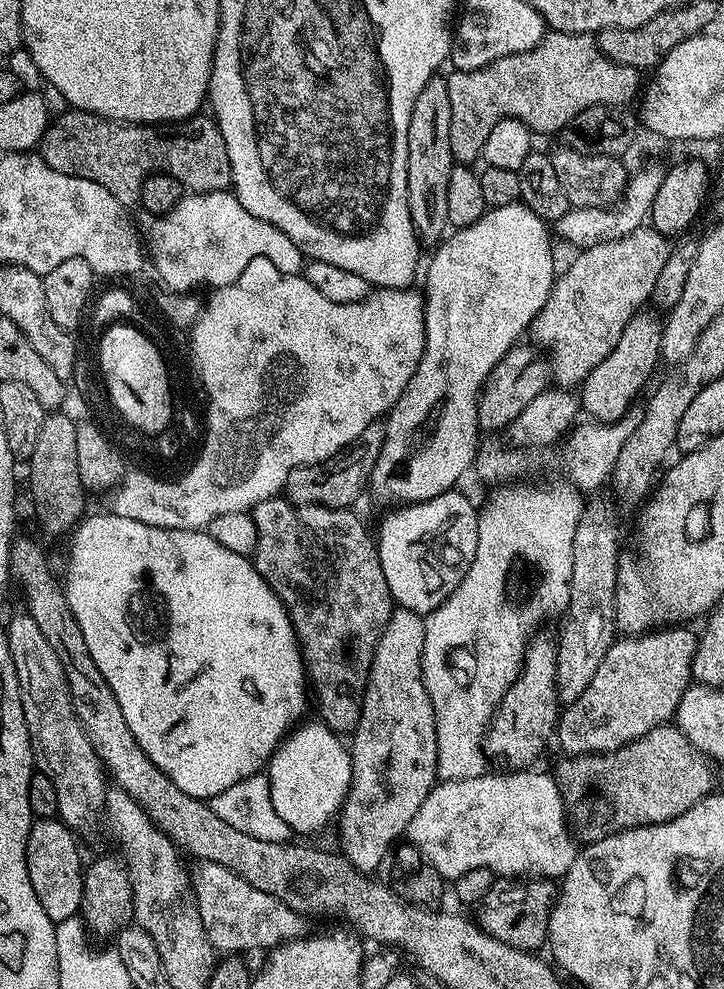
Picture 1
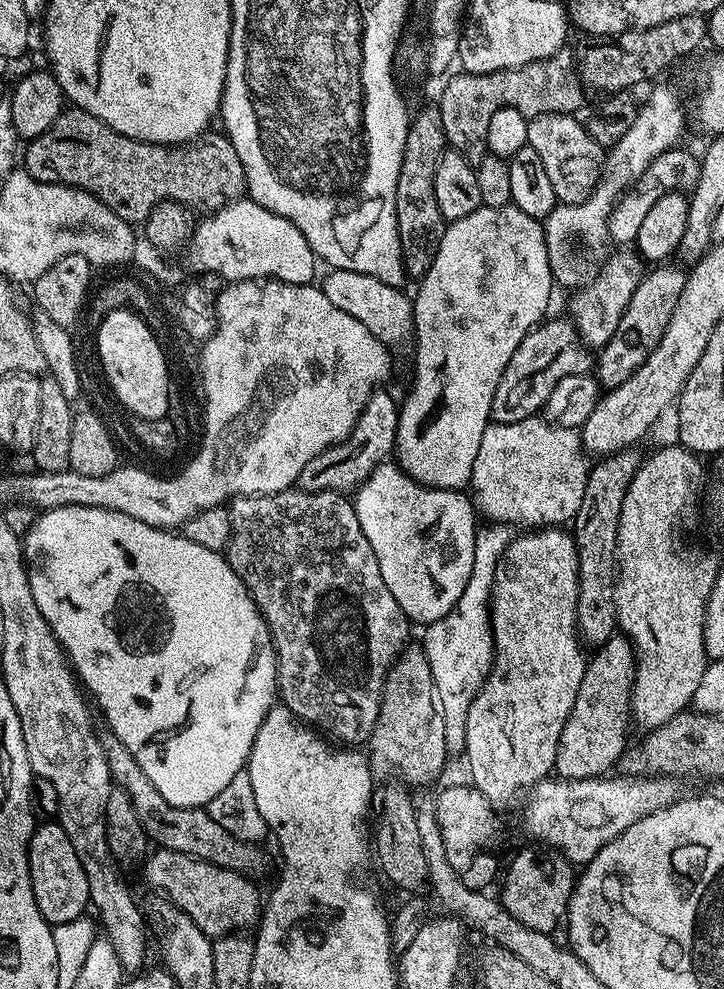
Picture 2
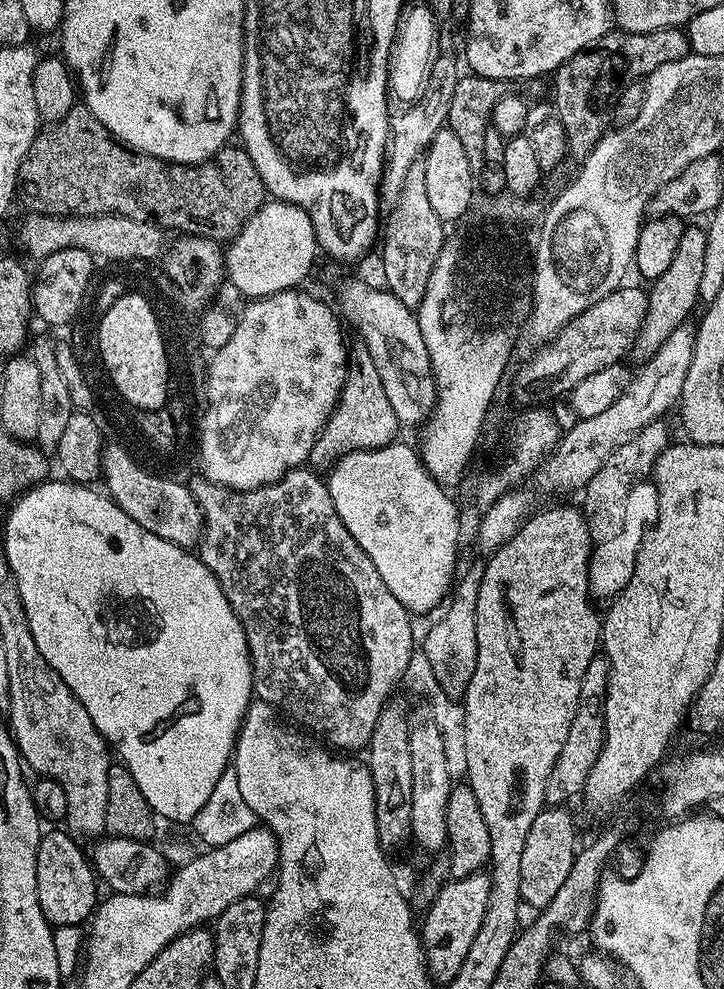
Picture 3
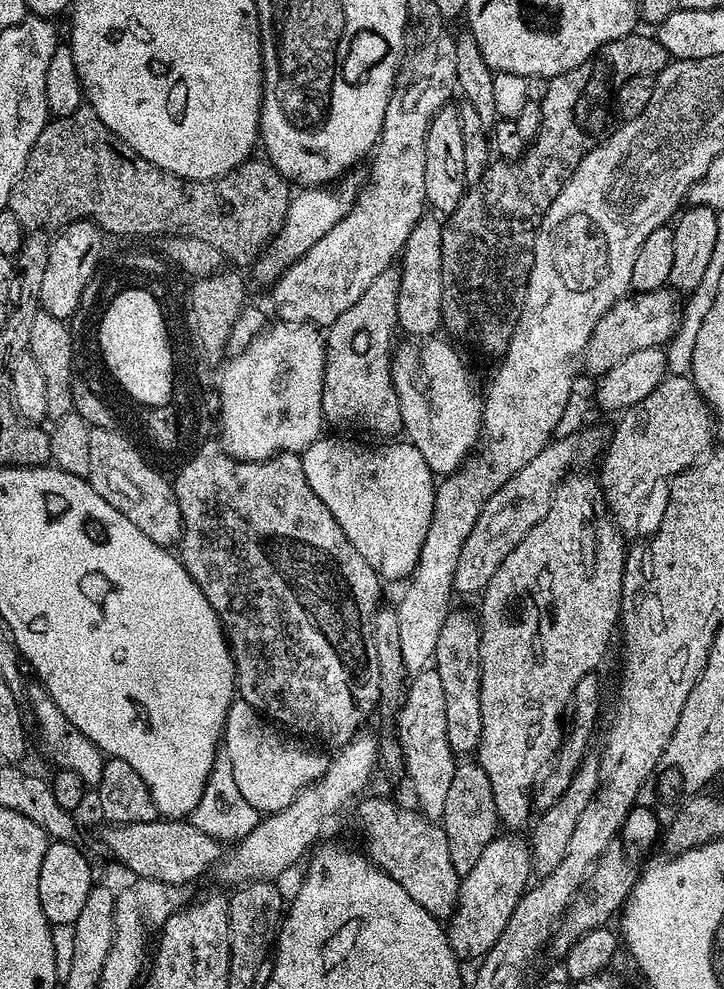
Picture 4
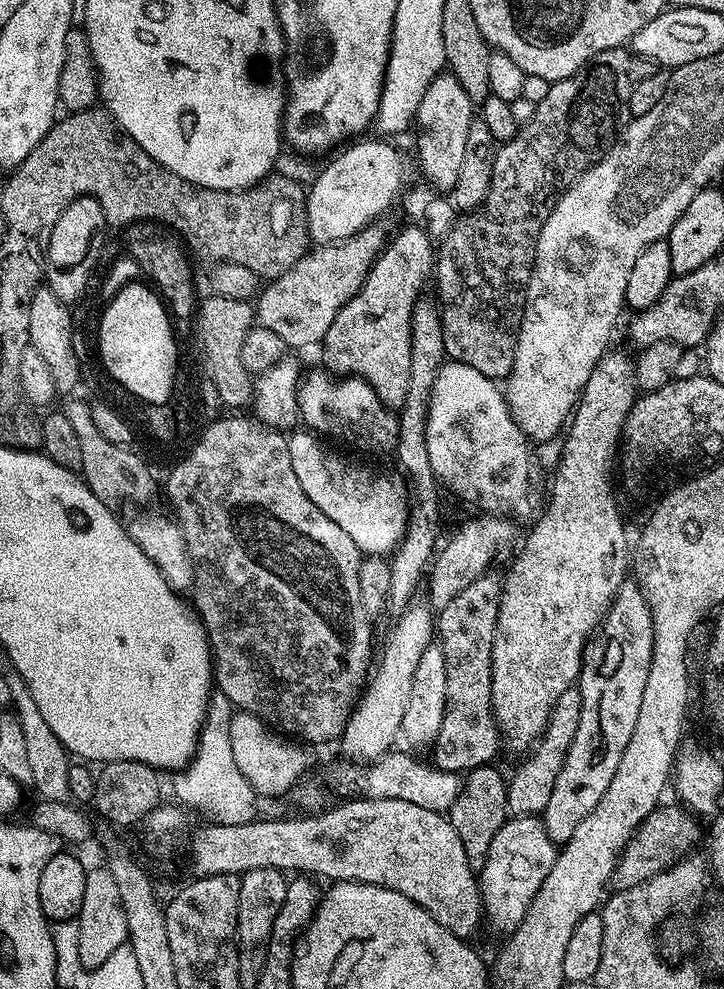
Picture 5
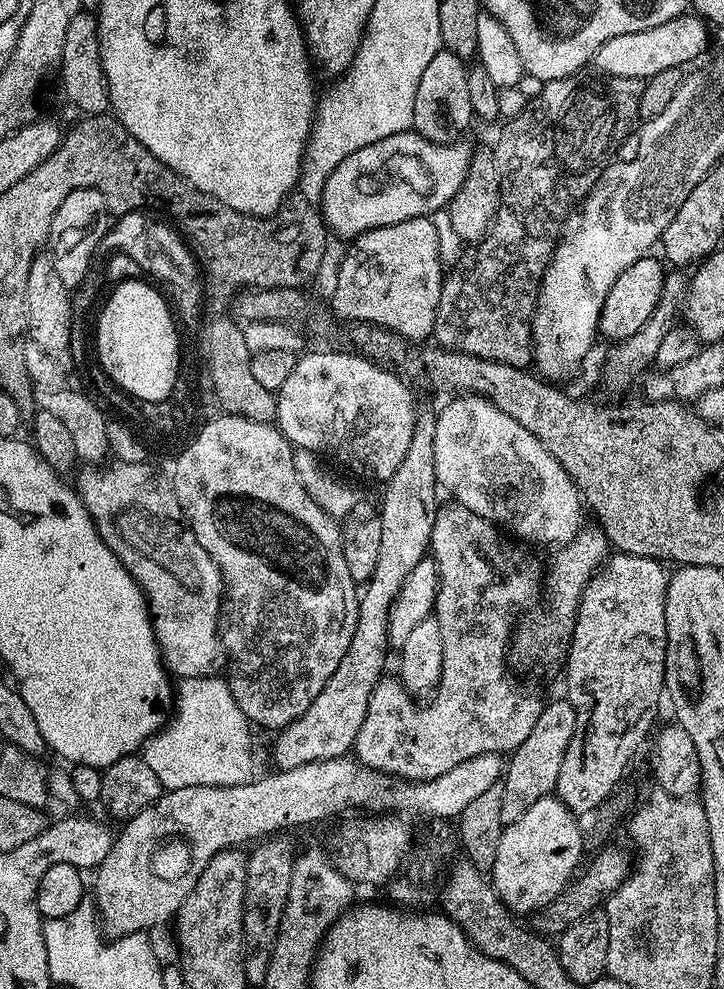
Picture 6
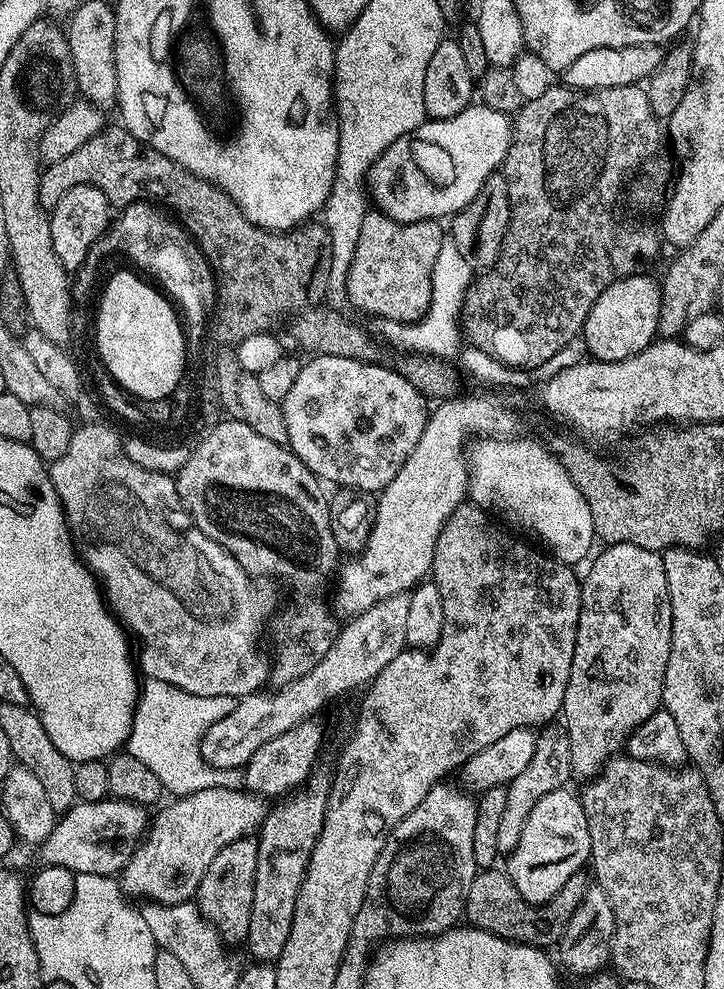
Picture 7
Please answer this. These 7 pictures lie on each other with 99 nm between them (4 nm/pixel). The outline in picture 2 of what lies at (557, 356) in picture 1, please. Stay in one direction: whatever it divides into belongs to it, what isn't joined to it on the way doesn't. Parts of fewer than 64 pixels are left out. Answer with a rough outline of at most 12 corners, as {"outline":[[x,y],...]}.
{"outline":[[609,255],[567,315],[599,350],[640,281],[641,257]]}

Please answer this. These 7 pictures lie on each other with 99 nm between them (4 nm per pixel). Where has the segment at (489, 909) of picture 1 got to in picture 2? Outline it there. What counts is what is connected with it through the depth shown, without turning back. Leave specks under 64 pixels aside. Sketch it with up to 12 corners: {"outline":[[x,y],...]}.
{"outline":[[524,848],[498,899],[522,926],[565,923],[578,872],[557,848]]}

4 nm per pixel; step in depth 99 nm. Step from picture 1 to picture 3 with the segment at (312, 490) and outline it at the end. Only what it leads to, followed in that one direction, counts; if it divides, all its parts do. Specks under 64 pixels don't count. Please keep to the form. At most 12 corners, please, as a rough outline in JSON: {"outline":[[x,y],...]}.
{"outline":[[362,342],[307,463],[393,443],[400,420]]}

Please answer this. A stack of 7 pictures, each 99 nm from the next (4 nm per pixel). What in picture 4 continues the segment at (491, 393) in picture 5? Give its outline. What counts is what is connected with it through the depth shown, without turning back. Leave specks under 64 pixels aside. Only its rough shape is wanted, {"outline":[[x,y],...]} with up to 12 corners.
{"outline":[[432,338],[397,343],[403,435],[437,477],[482,436],[464,360]]}

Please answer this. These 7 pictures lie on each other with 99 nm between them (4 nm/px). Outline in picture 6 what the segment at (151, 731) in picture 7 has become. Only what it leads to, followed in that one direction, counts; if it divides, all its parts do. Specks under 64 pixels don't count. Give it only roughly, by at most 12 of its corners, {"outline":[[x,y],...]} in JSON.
{"outline":[[220,676],[182,678],[144,761],[165,791],[255,779]]}

